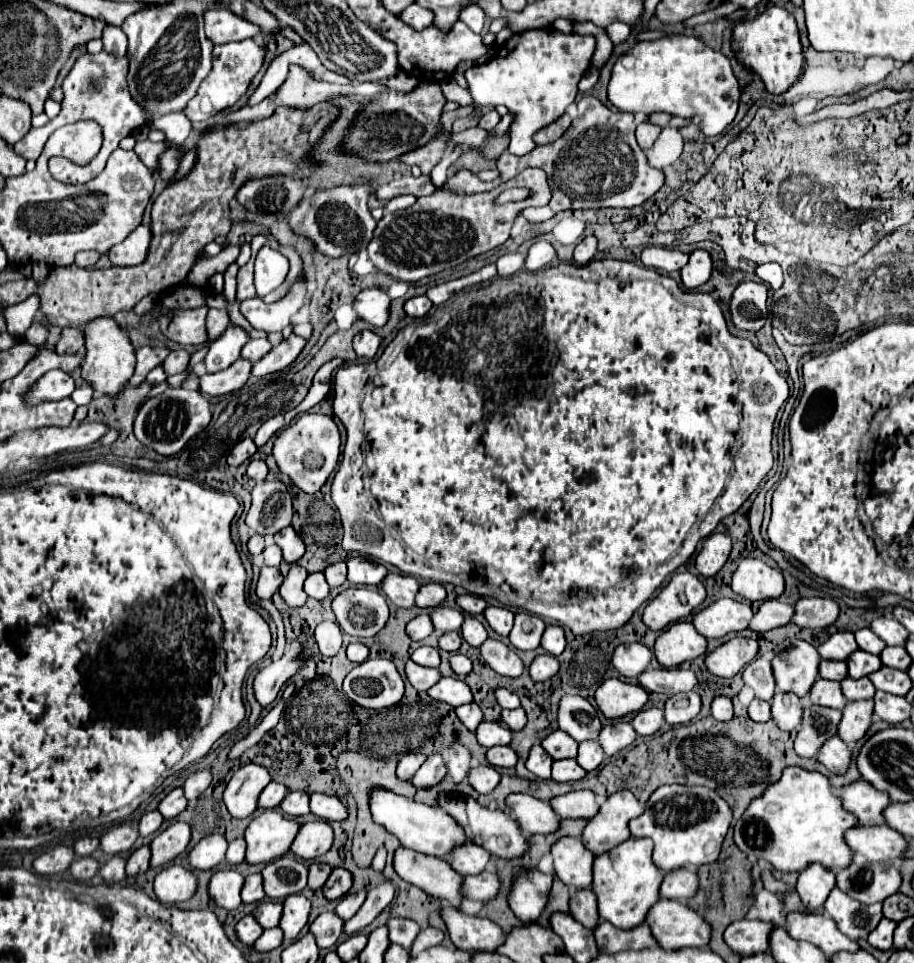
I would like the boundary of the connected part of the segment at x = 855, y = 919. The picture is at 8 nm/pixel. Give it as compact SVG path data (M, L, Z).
M834 889L830 893L830 897L824 903L824 909L836 921L838 929L844 935L848 935L850 939L856 939L856 941L868 937L868 933L884 917L882 915L882 903L864 905L860 901L852 901L840 889Z

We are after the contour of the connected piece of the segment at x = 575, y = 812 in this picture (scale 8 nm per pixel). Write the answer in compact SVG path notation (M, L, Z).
M572 791L562 797L554 797L550 805L562 819L592 819L600 807L592 791Z

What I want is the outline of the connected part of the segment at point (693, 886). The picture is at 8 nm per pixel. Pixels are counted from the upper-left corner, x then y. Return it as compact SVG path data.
M678 869L672 873L666 873L660 895L664 899L674 899L674 901L686 901L698 893L698 875L690 869Z

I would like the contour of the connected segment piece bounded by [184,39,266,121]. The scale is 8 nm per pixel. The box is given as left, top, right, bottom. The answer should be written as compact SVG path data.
M244 39L238 43L224 43L214 47L214 67L210 75L202 81L198 93L192 97L184 113L190 121L206 121L216 113L236 105L248 91L254 75L260 71L266 57L266 47L258 45L254 39Z

